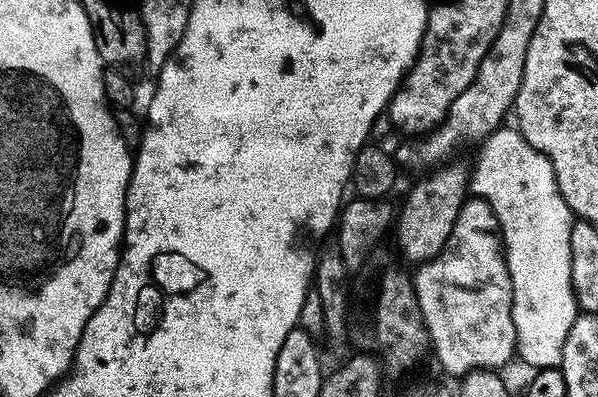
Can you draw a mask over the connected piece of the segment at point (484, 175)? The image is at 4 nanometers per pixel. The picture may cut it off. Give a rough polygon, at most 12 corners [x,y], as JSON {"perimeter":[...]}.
{"perimeter":[[518,129],[478,144],[518,358],[559,367],[581,314],[573,216]]}

